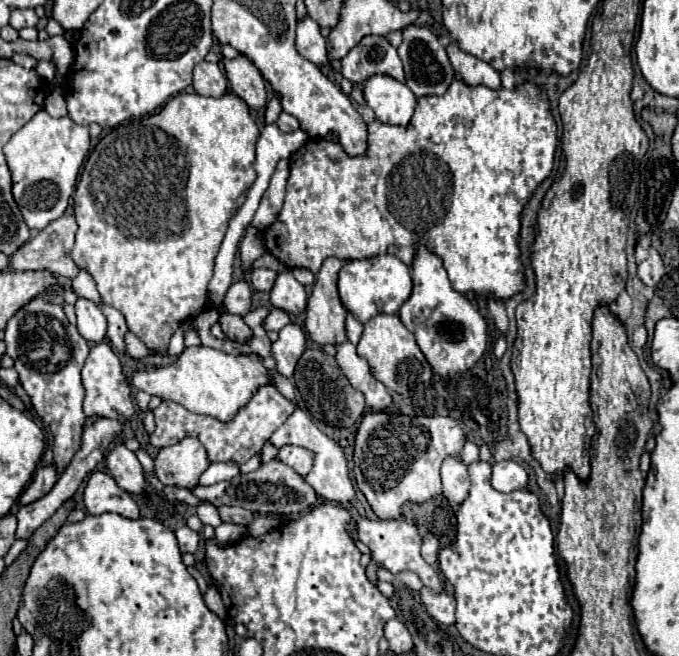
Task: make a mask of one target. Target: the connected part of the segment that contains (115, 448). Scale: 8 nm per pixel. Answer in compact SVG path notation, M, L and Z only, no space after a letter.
M116 441L106 453L106 467L110 475L116 479L118 487L132 495L144 495L146 479L136 453L130 451L122 441Z

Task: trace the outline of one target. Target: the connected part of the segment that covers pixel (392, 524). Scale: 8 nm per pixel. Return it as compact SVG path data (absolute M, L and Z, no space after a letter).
M358 519L356 523L356 533L358 533L358 539L370 549L372 553L372 563L366 567L366 577L376 585L378 583L378 575L376 575L376 569L378 567L384 567L388 569L390 573L402 573L402 571L414 571L420 579L428 581L428 587L434 591L434 593L440 593L442 591L442 583L440 583L440 575L438 571L428 565L422 555L420 555L420 547L422 547L422 539L420 539L420 533L418 533L418 527L414 523L408 523L404 519L394 519L394 521L382 521L382 519L376 519L376 521L370 521L370 519Z

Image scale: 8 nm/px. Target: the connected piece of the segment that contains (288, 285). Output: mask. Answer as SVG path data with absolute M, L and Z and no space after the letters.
M282 271L270 291L270 303L286 313L302 313L308 303L308 295L304 291L304 285L294 279L290 271Z

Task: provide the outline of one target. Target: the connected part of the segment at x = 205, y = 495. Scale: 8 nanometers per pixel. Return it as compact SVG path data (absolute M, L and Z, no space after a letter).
M270 461L266 465L260 465L256 471L246 475L236 475L234 479L210 485L210 487L192 487L190 489L198 499L208 501L216 507L220 505L238 505L248 511L260 511L260 513L284 513L290 517L300 515L302 511L308 511L318 503L316 491L288 465L282 461Z

